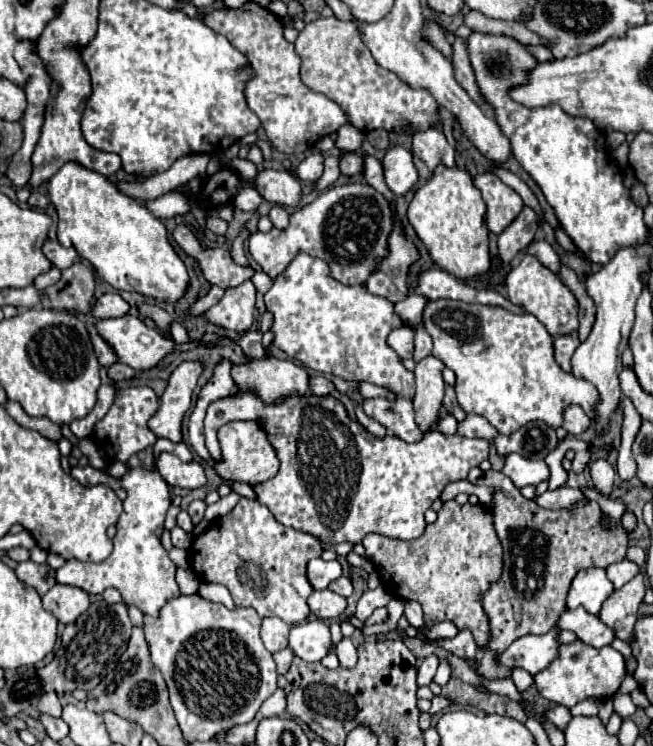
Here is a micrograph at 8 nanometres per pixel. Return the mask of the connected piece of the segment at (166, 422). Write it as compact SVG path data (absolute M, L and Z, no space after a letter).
M181 362L169 376L167 388L161 396L161 406L149 420L149 428L157 438L181 442L181 422L191 406L191 394L197 386L197 378L203 372L201 362Z

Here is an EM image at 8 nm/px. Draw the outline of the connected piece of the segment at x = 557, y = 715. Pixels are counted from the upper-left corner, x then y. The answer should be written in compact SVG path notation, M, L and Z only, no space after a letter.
M557 706L557 708L549 710L543 718L549 720L549 722L553 722L559 730L565 730L565 722L569 722L571 712L569 712L569 708L565 708L565 706Z

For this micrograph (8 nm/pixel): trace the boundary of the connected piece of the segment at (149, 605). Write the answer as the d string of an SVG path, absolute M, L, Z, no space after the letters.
M73 468L71 476L83 486L95 486L99 483L113 489L125 488L127 497L123 501L123 514L116 524L113 551L105 562L69 562L57 570L57 582L81 588L87 594L99 596L105 588L117 588L121 592L125 606L137 606L143 614L159 616L161 606L169 598L179 596L179 586L175 582L177 566L169 560L165 548L161 546L161 534L165 530L165 512L171 506L171 494L167 482L157 474L157 470L131 470L125 478L115 480L103 470Z

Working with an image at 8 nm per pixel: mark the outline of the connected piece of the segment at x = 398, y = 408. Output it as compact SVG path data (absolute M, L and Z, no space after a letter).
M367 398L363 400L363 410L405 442L419 442L425 436L415 422L411 400L397 398L395 402L389 402L385 398Z

